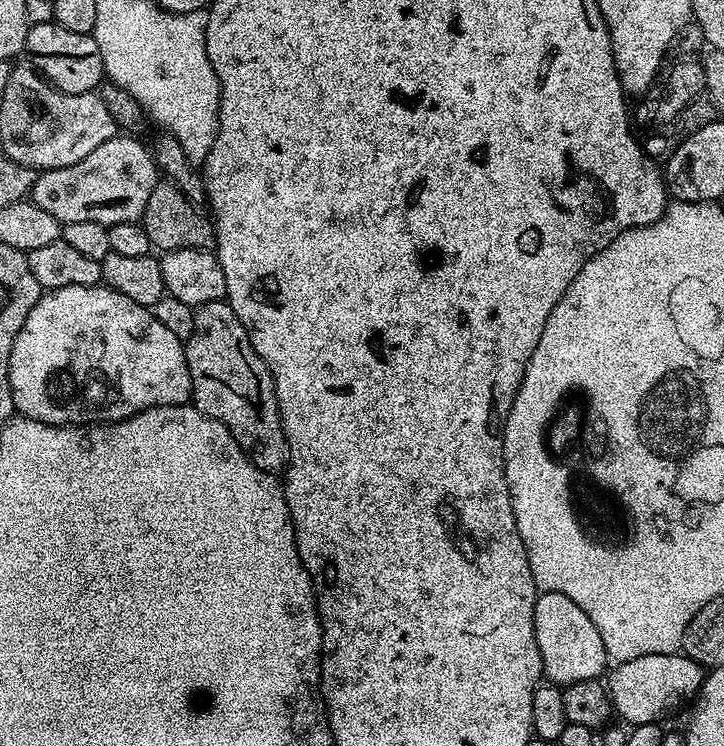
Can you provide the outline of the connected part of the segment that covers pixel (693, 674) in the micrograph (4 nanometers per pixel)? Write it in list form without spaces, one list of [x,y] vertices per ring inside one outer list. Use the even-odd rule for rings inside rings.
[[[685,653],[650,654],[642,655],[641,658],[634,658],[621,661],[615,665],[609,673],[609,680],[606,680],[606,687],[613,700],[614,710],[630,726],[659,723],[668,712],[672,711],[680,702],[695,697],[704,684],[706,675],[705,667],[698,664],[694,659]]]

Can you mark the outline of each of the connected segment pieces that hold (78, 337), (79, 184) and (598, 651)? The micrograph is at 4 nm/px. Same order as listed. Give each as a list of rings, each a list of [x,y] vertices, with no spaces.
[[[95,284],[94,286],[62,286],[45,291],[40,301],[26,314],[26,322],[22,322],[22,330],[18,330],[18,338],[14,338],[14,350],[10,354],[10,390],[12,391],[12,407],[19,415],[46,422],[47,424],[78,424],[88,422],[111,422],[125,420],[147,408],[158,406],[178,406],[187,404],[192,398],[192,379],[184,353],[185,341],[174,338],[158,318],[154,318],[152,309],[138,306],[126,298],[126,294],[118,294],[118,290]]]
[[[132,134],[111,136],[102,146],[90,150],[82,162],[74,166],[49,168],[41,171],[32,184],[30,199],[42,206],[63,226],[70,222],[117,224],[137,222],[143,217],[146,202],[158,183],[156,157],[146,145]]]
[[[540,592],[534,606],[534,626],[544,676],[549,683],[568,687],[574,682],[599,679],[607,671],[610,661],[598,628],[566,594]]]

